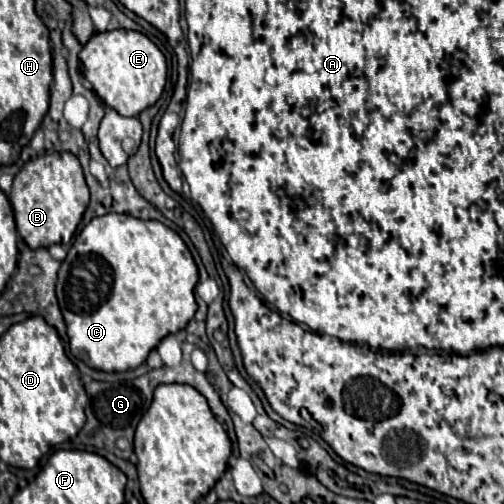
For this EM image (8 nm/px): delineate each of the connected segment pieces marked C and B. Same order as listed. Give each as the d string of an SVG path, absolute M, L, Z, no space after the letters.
M118 213L94 217L74 239L56 281L56 297L68 327L72 355L98 371L136 369L166 335L178 333L194 317L198 309L194 299L196 283L198 267L192 253L170 227L160 221L144 221Z
M48 153L28 161L14 177L14 185L10 193L18 235L26 241L30 249L50 247L54 243L68 247L88 207L88 197L90 193L76 155Z

